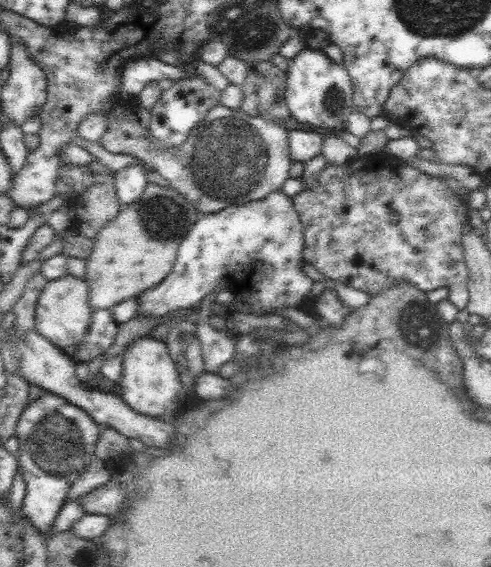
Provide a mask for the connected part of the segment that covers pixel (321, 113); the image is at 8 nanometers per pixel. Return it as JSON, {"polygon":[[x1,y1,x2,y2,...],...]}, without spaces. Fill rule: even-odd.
{"polygon":[[304,47,289,62,285,101,290,114,300,124,308,124,312,129,342,126,355,108,353,92,352,79,346,67,332,61,323,49]]}

